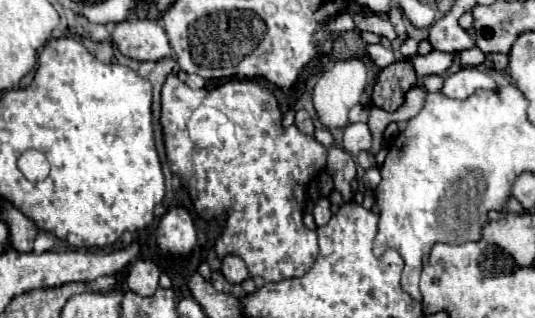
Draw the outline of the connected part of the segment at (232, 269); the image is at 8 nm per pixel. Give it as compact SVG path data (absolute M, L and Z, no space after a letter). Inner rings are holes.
M230 254L230 256L222 258L222 274L224 274L224 278L228 282L240 284L240 282L244 282L248 278L248 268L244 266L242 258Z

